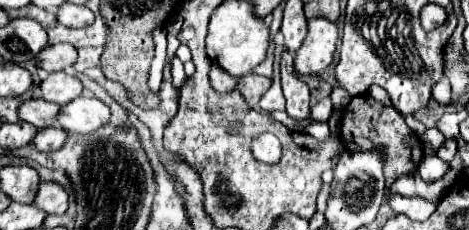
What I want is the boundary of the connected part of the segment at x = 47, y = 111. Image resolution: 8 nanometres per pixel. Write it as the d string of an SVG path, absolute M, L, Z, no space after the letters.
M25 100L19 108L17 114L23 122L33 124L35 128L47 128L47 126L55 126L55 114L59 112L61 106L55 106L51 102L43 102L43 100Z

